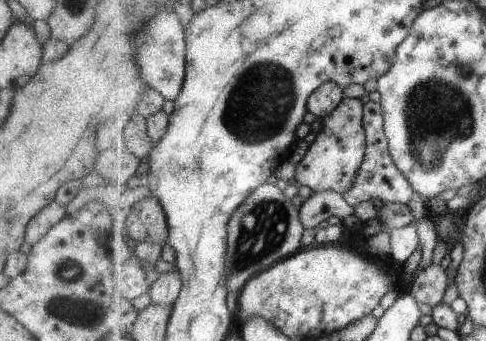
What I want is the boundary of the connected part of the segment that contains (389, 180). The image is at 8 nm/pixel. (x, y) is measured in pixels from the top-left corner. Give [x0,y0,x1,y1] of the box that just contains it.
[342,101,416,207]

